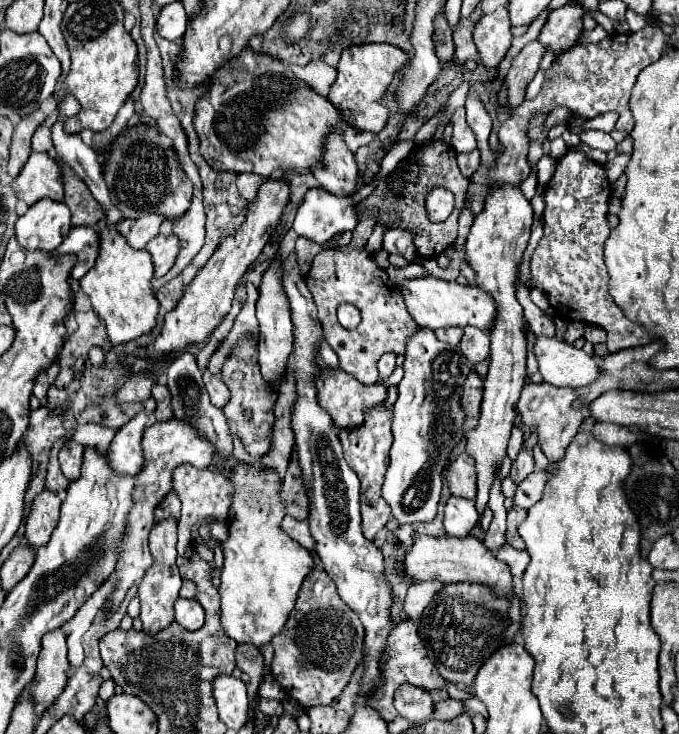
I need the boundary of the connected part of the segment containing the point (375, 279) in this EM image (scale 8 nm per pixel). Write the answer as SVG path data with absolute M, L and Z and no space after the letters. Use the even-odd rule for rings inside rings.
M357 211L359 223L353 231L351 247L341 249L325 249L313 259L311 273L307 275L309 291L313 293L315 305L319 309L319 319L323 323L325 341L331 345L331 349L339 355L339 365L343 371L353 375L363 385L373 385L379 379L377 373L377 361L383 353L405 353L405 341L411 337L419 327L413 321L413 317L407 313L407 307L403 303L401 293L395 289L391 291L385 281L389 279L387 273L375 265L371 255L363 251L361 247L373 233L373 227L377 225L377 219L373 215L363 215ZM339 303L353 303L361 311L361 323L357 329L347 331L337 321L337 305Z

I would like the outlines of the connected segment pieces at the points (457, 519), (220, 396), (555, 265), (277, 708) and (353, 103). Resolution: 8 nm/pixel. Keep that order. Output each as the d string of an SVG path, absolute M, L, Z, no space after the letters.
M449 497L449 501L445 503L443 527L445 527L447 535L467 537L469 531L473 529L473 525L477 523L477 519L479 519L479 515L477 515L473 501L461 499L461 497Z
M203 371L203 381L205 381L207 393L209 393L213 405L215 407L223 407L229 401L229 387L223 383L223 379L219 375Z
M569 151L557 161L555 175L545 187L545 235L531 257L533 285L541 285L549 295L557 317L597 325L607 331L607 349L611 353L647 345L653 337L637 323L629 321L607 293L607 267L603 263L603 245L609 237L607 201L611 187L603 165L587 159L583 153Z
M261 699L261 701L259 701L259 711L265 713L265 715L269 715L269 717L273 717L273 715L279 717L279 715L283 713L283 707L281 707L281 703L275 701L275 699Z
M373 43L373 45L353 45L341 53L337 63L337 79L331 85L327 99L341 109L343 119L359 129L369 133L379 133L387 123L387 109L383 105L383 93L387 85L393 81L395 73L407 63L407 53L399 47L387 43Z

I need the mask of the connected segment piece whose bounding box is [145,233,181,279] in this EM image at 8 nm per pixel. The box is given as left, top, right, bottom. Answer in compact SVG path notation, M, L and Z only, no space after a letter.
M159 233L151 243L147 243L147 251L153 257L153 277L159 279L163 277L171 267L175 257L179 255L179 239L175 235L163 235Z

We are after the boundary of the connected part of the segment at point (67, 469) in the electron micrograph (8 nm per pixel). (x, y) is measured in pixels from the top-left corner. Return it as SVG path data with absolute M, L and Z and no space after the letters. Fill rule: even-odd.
M73 439L67 441L59 451L61 471L69 481L75 481L79 477L79 469L81 469L81 463L83 463L83 451L85 451L85 447L75 443Z

